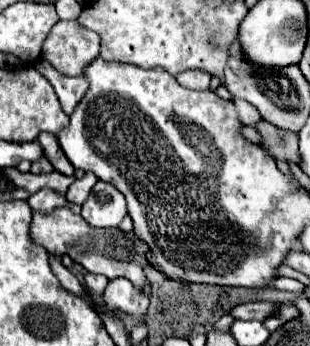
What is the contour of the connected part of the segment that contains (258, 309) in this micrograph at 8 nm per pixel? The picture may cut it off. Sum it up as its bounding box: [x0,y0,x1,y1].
[229,303,275,321]

